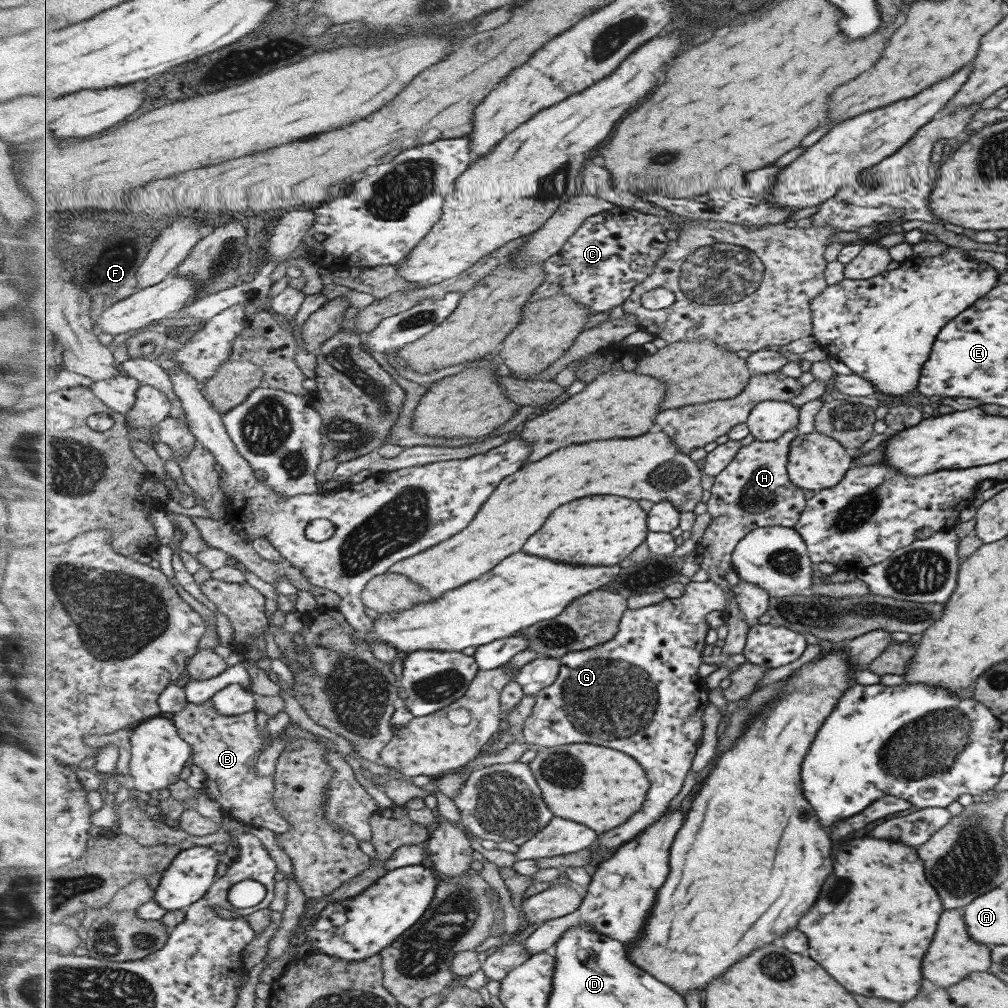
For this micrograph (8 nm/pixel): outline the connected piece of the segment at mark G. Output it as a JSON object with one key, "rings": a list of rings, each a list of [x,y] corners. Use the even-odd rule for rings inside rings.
{"rings":[[[715,581],[689,582],[680,598],[665,598],[655,605],[629,609],[615,638],[608,643],[565,654],[560,659],[562,669],[553,685],[536,695],[533,714],[525,721],[525,740],[544,748],[575,743],[599,743],[630,754],[642,763],[651,781],[650,792],[643,809],[622,825],[599,835],[593,847],[594,861],[600,863],[625,843],[639,837],[655,825],[666,813],[673,798],[677,798],[689,776],[693,758],[703,742],[703,710],[710,704],[710,688],[699,676],[699,668],[706,661],[707,635],[710,631],[707,614],[724,611],[728,598],[725,587]]]}

